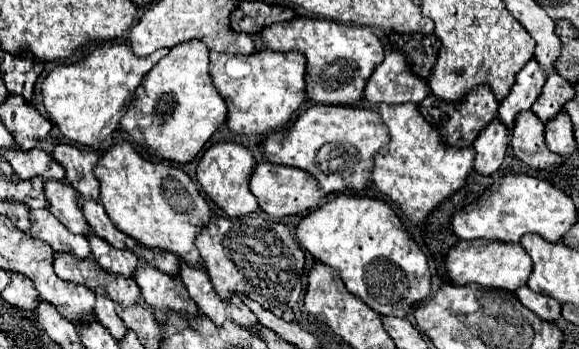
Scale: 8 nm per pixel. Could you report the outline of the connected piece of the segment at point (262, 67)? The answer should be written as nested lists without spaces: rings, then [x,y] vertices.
[[[263,49],[251,55],[227,55],[211,51],[211,77],[217,91],[229,107],[227,123],[233,131],[253,135],[269,133],[289,123],[291,115],[303,105],[305,95],[305,59],[299,51],[287,55]]]

